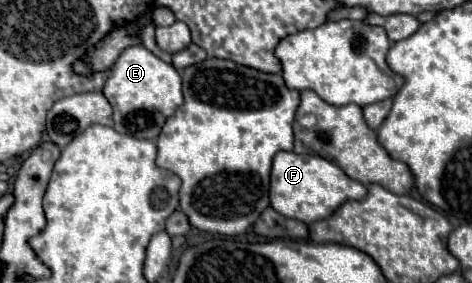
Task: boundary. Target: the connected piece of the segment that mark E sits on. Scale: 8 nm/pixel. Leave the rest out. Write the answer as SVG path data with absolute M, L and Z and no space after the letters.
M131 45L119 55L103 85L103 95L113 107L113 129L117 133L151 141L157 139L165 119L183 103L181 77L175 67L155 57L143 45Z

